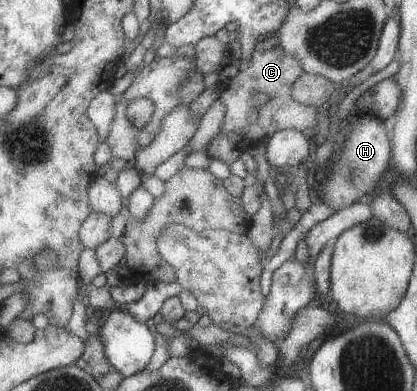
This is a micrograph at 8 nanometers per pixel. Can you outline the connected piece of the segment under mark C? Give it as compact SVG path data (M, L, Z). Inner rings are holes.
M276 36L258 41L253 48L248 68L239 70L235 76L227 79L219 92L219 101L225 108L224 120L221 124L222 134L236 144L238 150L254 142L262 144L267 137L284 129L297 130L313 144L317 133L317 108L297 103L289 94L293 81L302 73L303 70L297 60L280 48ZM257 93L265 94L267 101L256 110L258 120L251 123L248 122L247 114L253 110L252 100Z

